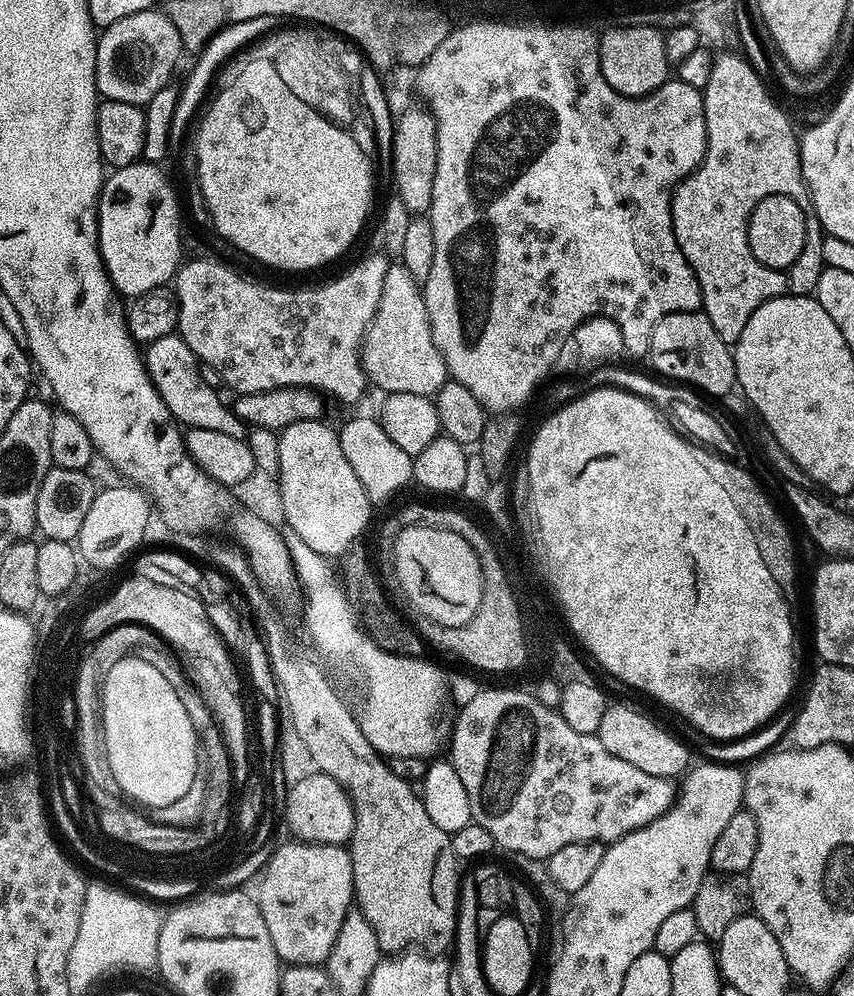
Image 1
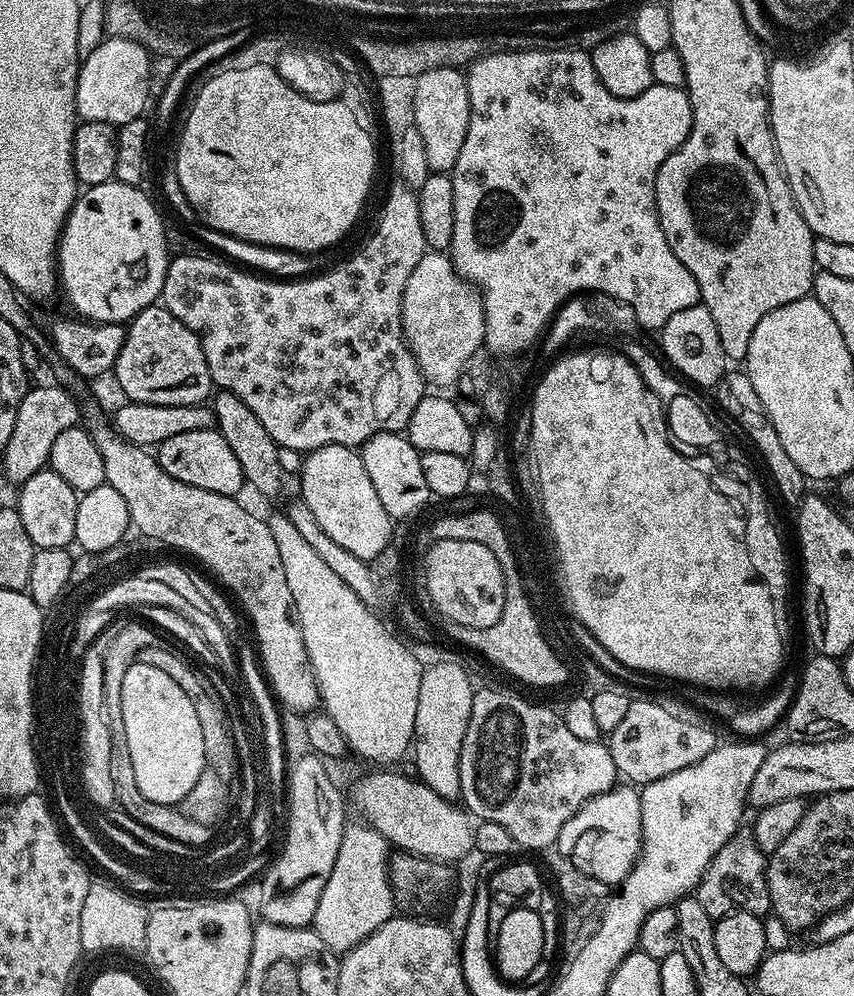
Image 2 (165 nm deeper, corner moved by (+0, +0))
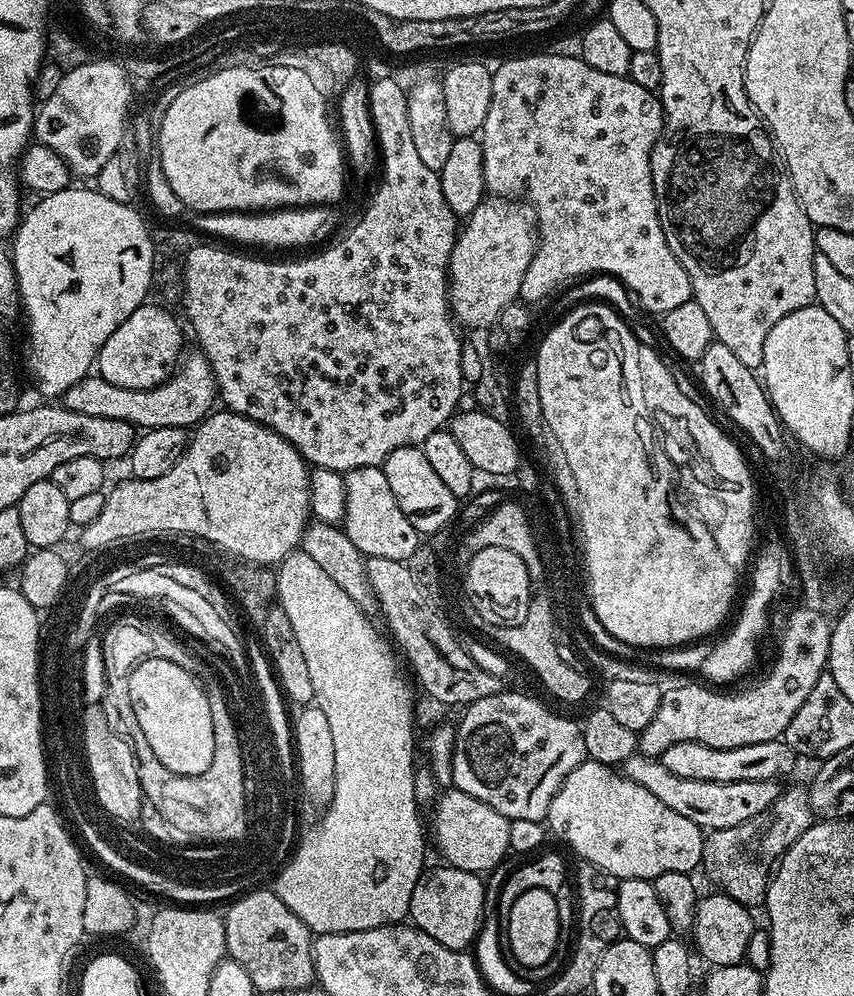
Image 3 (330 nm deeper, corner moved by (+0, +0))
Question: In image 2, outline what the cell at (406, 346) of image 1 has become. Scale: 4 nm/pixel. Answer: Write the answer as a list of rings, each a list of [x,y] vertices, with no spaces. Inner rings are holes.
[[[444,250],[425,251],[423,258],[414,266],[414,274],[410,274],[410,282],[406,282],[406,290],[402,298],[402,326],[408,349],[416,357],[416,364],[429,385],[437,384],[437,389],[444,390],[447,384],[455,385],[470,354],[485,347],[484,342],[484,300],[480,297],[480,289],[459,276],[452,264],[452,257]]]

